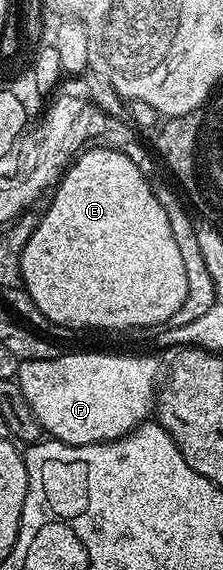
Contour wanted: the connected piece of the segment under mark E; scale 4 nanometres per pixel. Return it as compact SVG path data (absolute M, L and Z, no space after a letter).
M88 153L88 157L84 157L84 161L80 161L80 165L76 165L76 169L72 169L72 173L68 173L68 181L64 182L64 189L60 191L60 197L56 197L56 205L52 205L52 213L48 213L48 217L44 217L44 225L39 225L30 235L20 260L22 288L27 293L28 298L34 302L37 311L44 317L45 322L51 323L53 321L54 324L65 325L68 329L144 329L147 325L163 326L170 319L170 315L174 315L174 311L178 311L178 307L182 307L182 299L186 299L186 266L182 264L178 243L174 243L174 231L170 231L170 219L166 219L166 211L162 211L162 203L158 203L153 182L148 182L144 178L145 175L143 168L132 169L132 165L128 165L128 161L124 161L124 157L116 157L116 153Z

